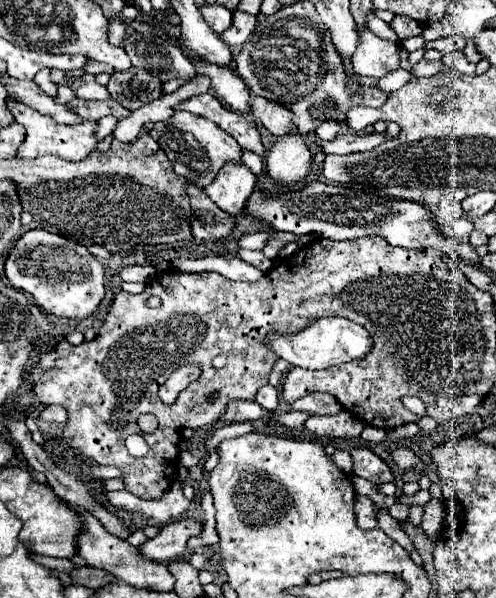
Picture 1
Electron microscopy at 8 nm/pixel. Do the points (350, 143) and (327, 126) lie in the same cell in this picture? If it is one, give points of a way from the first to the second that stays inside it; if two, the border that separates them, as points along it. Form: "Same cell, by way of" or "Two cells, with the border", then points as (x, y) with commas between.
Two cells, with the border (316, 138), (322, 139), (323, 141), (332, 141), (332, 139), (334, 139), (336, 135), (342, 132)

